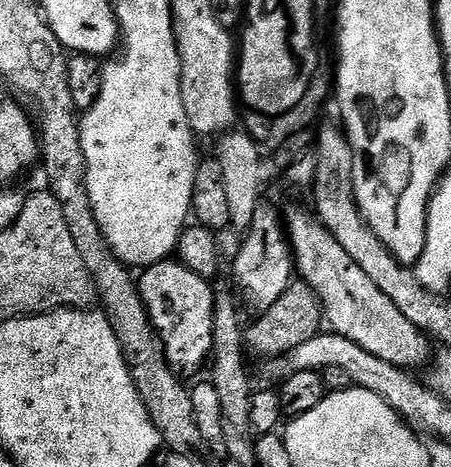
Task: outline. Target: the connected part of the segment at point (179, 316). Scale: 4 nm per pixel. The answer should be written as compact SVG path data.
M175 259L158 261L155 265L144 268L141 275L143 278L140 276L137 281L139 298L143 300L143 306L151 317L151 325L155 328L155 332L165 342L167 362L176 374L197 372L212 356L214 309L217 298L216 292L211 291L212 282L206 277L199 277L192 269L186 269Z

